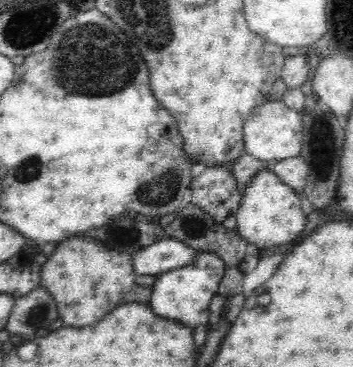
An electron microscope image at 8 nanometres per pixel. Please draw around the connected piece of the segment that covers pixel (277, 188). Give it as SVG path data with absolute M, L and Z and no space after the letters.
M261 168L243 188L240 208L235 213L236 230L247 243L269 248L289 243L306 225L306 215L296 191L287 186L270 168Z

